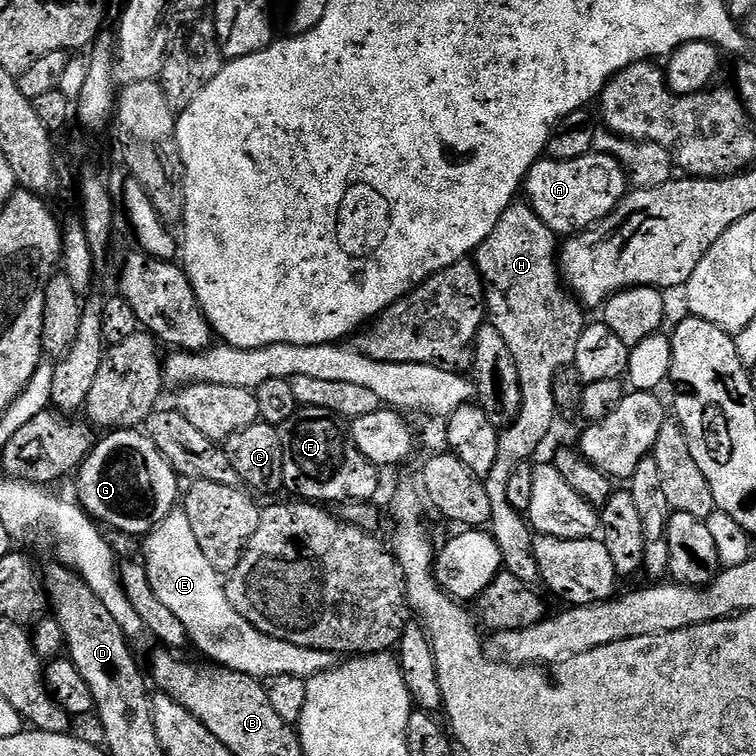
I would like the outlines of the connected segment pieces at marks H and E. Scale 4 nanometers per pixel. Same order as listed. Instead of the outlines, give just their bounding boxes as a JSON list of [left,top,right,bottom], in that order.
[[474,202,586,586],[142,510,337,678]]

